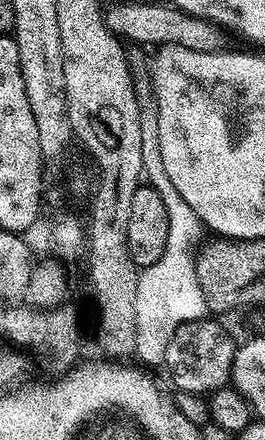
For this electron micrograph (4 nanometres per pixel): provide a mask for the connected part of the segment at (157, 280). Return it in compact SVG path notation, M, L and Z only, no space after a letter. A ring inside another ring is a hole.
M137 68L133 72L133 84L138 103L138 124L141 132L141 152L143 176L147 184L154 188L167 206L166 247L162 256L153 265L139 272L136 289L136 347L135 358L145 366L161 366L165 359L166 345L173 336L174 329L191 319L203 319L207 316L207 303L202 287L198 284L196 260L196 237L204 227L200 219L182 200L178 189L166 174L162 162L162 151L159 148L158 105L153 93L151 74Z

